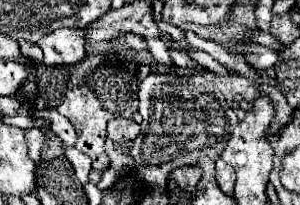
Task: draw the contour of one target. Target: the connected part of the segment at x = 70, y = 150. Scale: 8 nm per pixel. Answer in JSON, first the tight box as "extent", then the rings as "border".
{"extent":[63,145,91,185],"border":[[[63,145],[63,151],[65,151],[67,161],[73,165],[77,179],[85,185],[85,183],[89,181],[87,175],[89,175],[89,171],[91,171],[91,159],[89,159],[85,153],[79,153],[75,147],[69,147],[69,145]]]}

